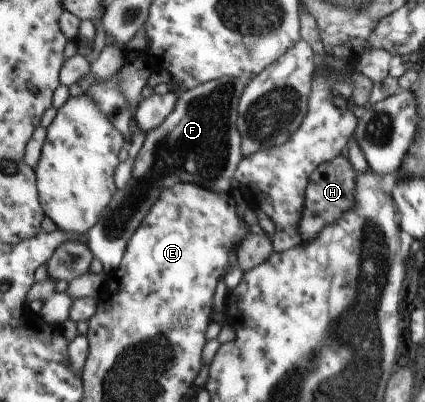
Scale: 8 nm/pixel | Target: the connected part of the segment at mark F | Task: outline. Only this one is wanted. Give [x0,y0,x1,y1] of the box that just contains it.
[88,78,249,270]

